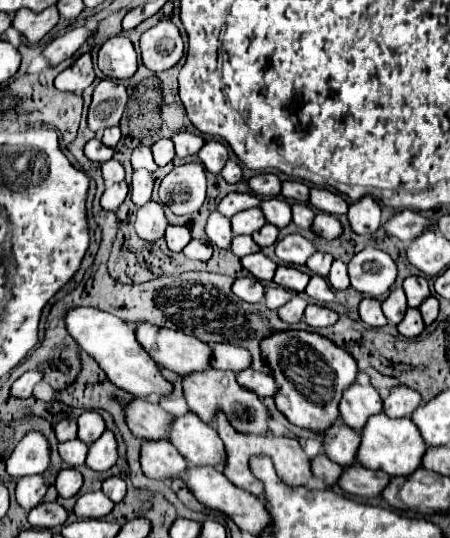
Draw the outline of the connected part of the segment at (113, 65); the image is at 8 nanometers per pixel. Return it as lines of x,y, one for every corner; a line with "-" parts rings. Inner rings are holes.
124,35
108,39
98,51
98,67
110,79
130,79
138,67
132,41

